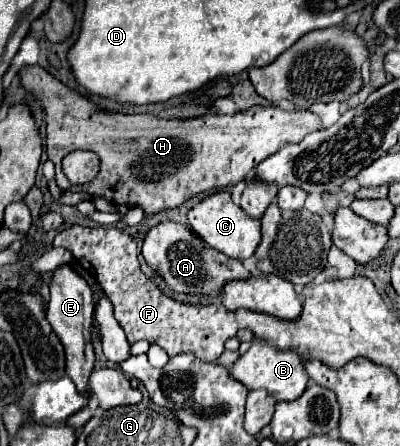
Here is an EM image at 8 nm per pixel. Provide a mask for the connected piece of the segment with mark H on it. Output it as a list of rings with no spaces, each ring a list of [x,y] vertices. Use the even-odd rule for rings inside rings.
[[[24,66],[24,68],[20,70],[20,80],[22,80],[22,86],[24,86],[26,90],[34,92],[34,94],[42,100],[42,106],[44,106],[44,110],[46,110],[46,130],[48,130],[48,134],[46,134],[46,152],[48,152],[48,158],[56,164],[56,184],[58,184],[62,190],[76,190],[76,192],[82,190],[82,192],[90,192],[92,196],[104,196],[104,198],[108,198],[108,200],[114,202],[114,204],[140,206],[140,208],[144,208],[146,216],[148,216],[148,214],[156,214],[156,212],[160,212],[160,210],[176,208],[176,206],[184,204],[186,200],[190,200],[190,198],[196,196],[196,194],[210,192],[210,190],[220,190],[220,188],[226,188],[226,186],[234,186],[236,182],[244,180],[244,178],[248,176],[248,172],[252,172],[262,160],[266,160],[268,156],[272,156],[282,144],[296,144],[296,142],[300,142],[306,134],[324,128],[320,116],[316,116],[316,114],[310,112],[310,110],[282,110],[282,108],[278,108],[278,106],[254,106],[254,108],[244,110],[244,112],[238,112],[238,114],[234,114],[234,116],[208,112],[208,114],[204,114],[204,116],[200,116],[200,118],[192,118],[192,120],[164,120],[164,118],[156,118],[156,116],[152,116],[152,114],[120,114],[120,112],[104,112],[104,114],[102,114],[88,98],[82,98],[78,92],[70,90],[68,86],[64,86],[62,82],[58,82],[54,76],[50,76],[50,74],[48,74],[46,70],[42,70],[40,66]],[[72,150],[92,150],[92,152],[96,152],[96,154],[100,156],[100,172],[98,172],[98,176],[96,176],[88,186],[72,186],[72,184],[68,182],[68,178],[64,176],[64,172],[62,172],[62,164],[60,164],[60,162],[62,162],[62,158],[64,158],[68,152],[72,152]]]

